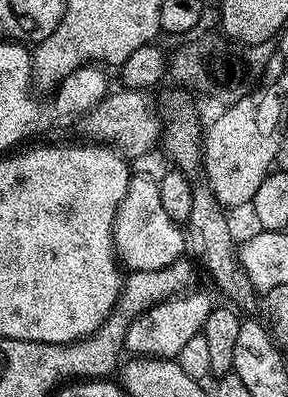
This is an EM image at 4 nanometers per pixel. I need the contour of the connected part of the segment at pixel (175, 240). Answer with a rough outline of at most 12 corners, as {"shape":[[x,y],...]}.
{"shape":[[131,174],[114,249],[130,271],[164,269],[187,250],[155,176]]}

